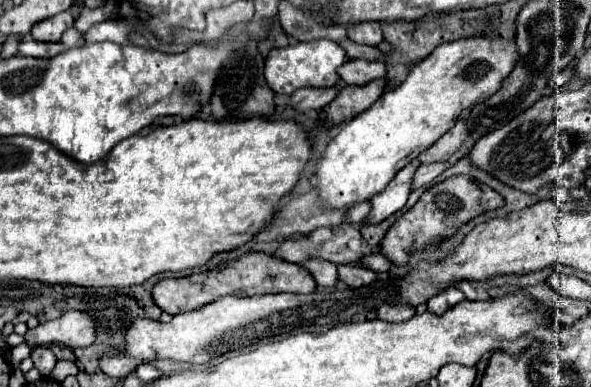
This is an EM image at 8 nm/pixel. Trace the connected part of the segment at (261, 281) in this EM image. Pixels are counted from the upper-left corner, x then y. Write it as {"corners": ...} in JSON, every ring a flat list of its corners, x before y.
{"corners":[[250,252,240,260,224,264,204,274,192,274,186,278,164,278,152,290,154,302,168,314,182,314,190,310,198,310,222,296,256,296,256,294,274,294,274,292,294,292,294,294,308,294,318,288,314,276,298,266,262,252]]}

